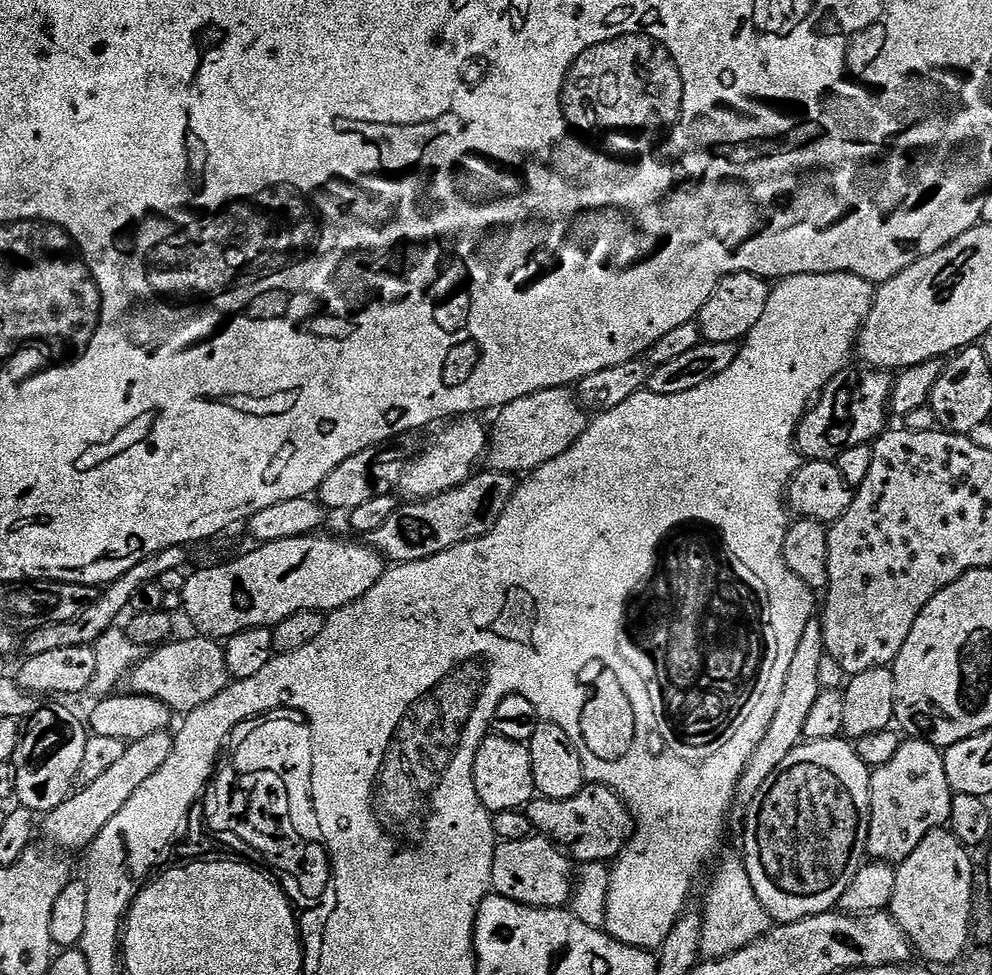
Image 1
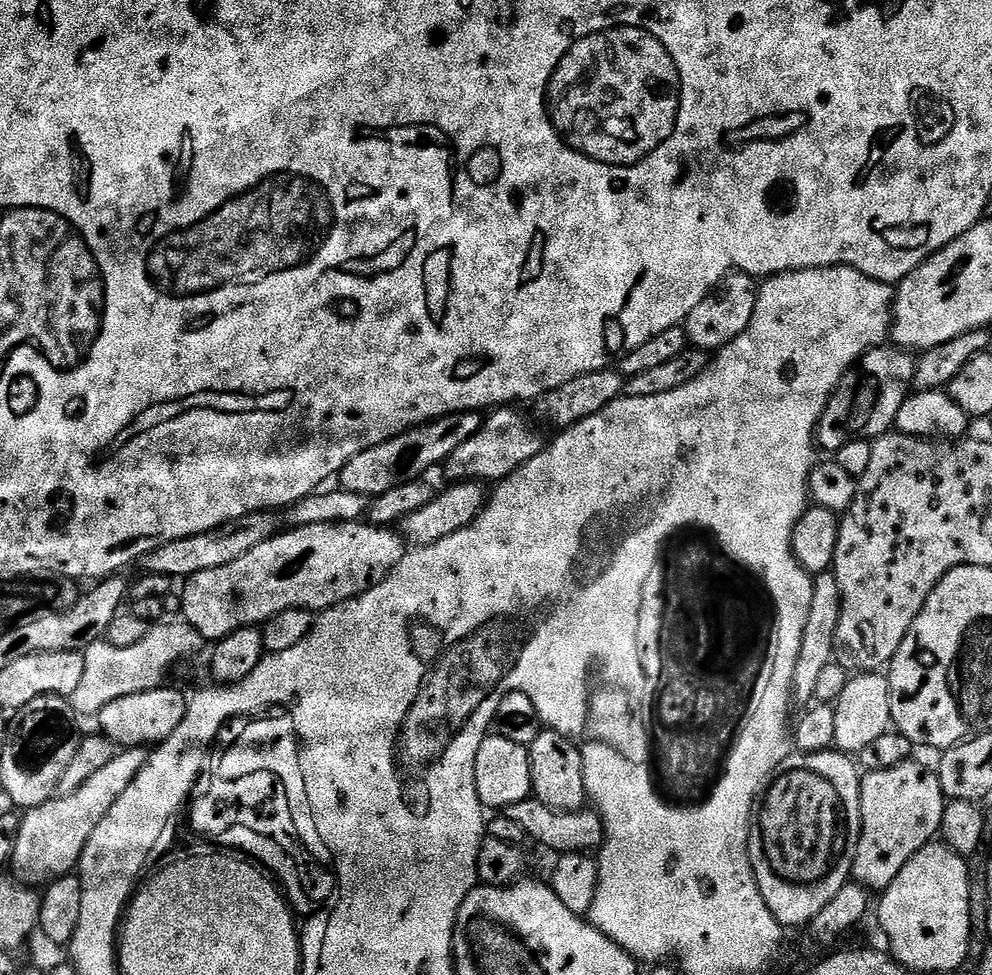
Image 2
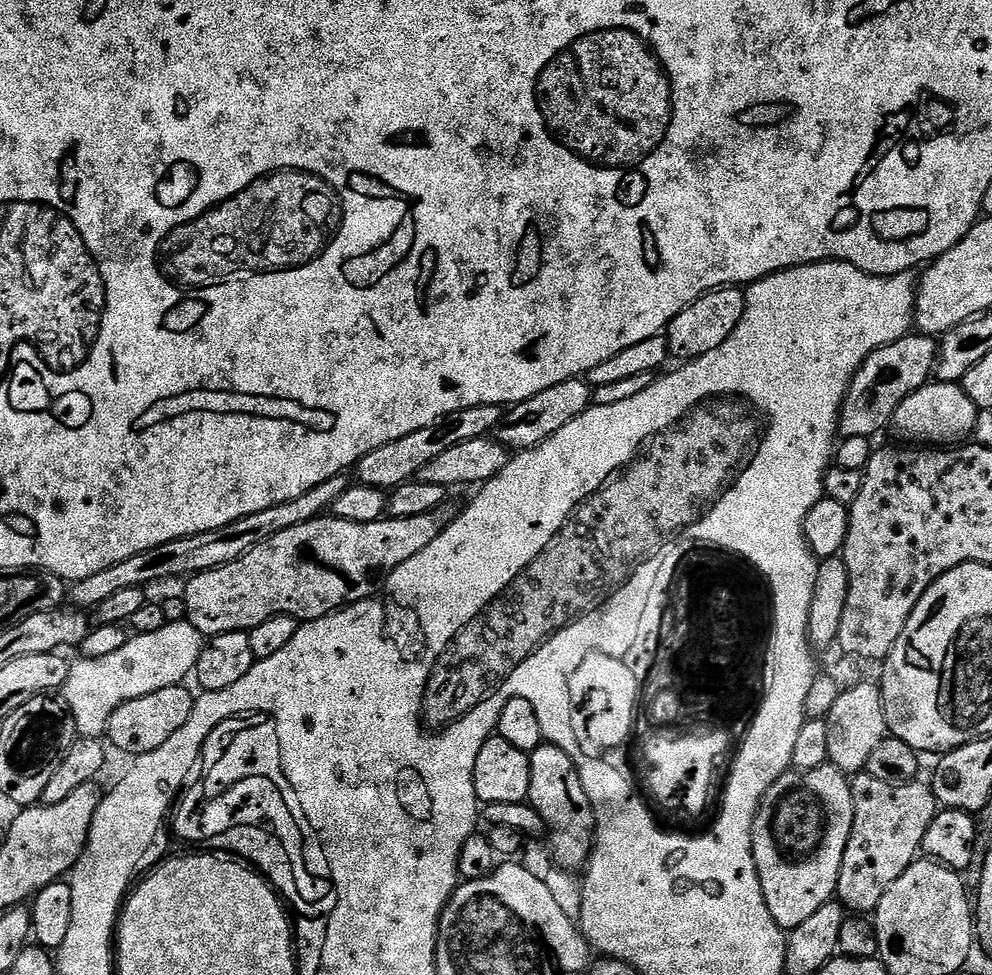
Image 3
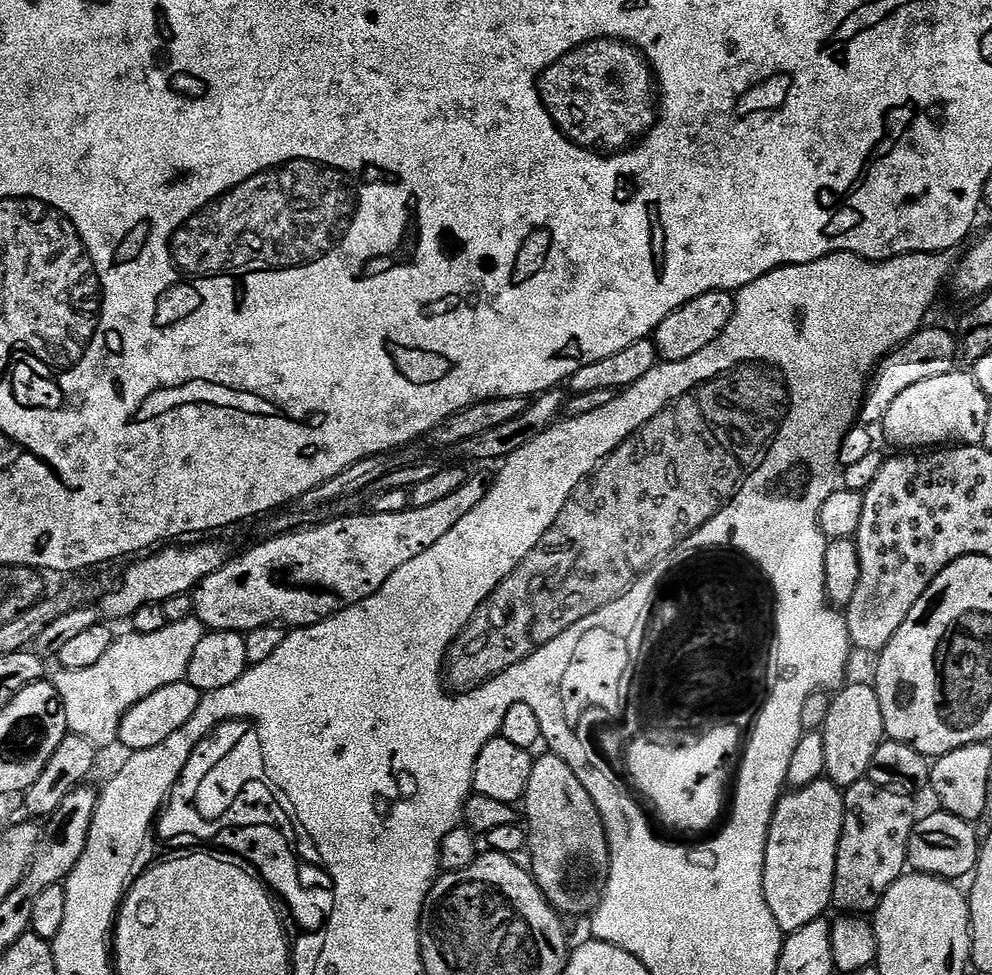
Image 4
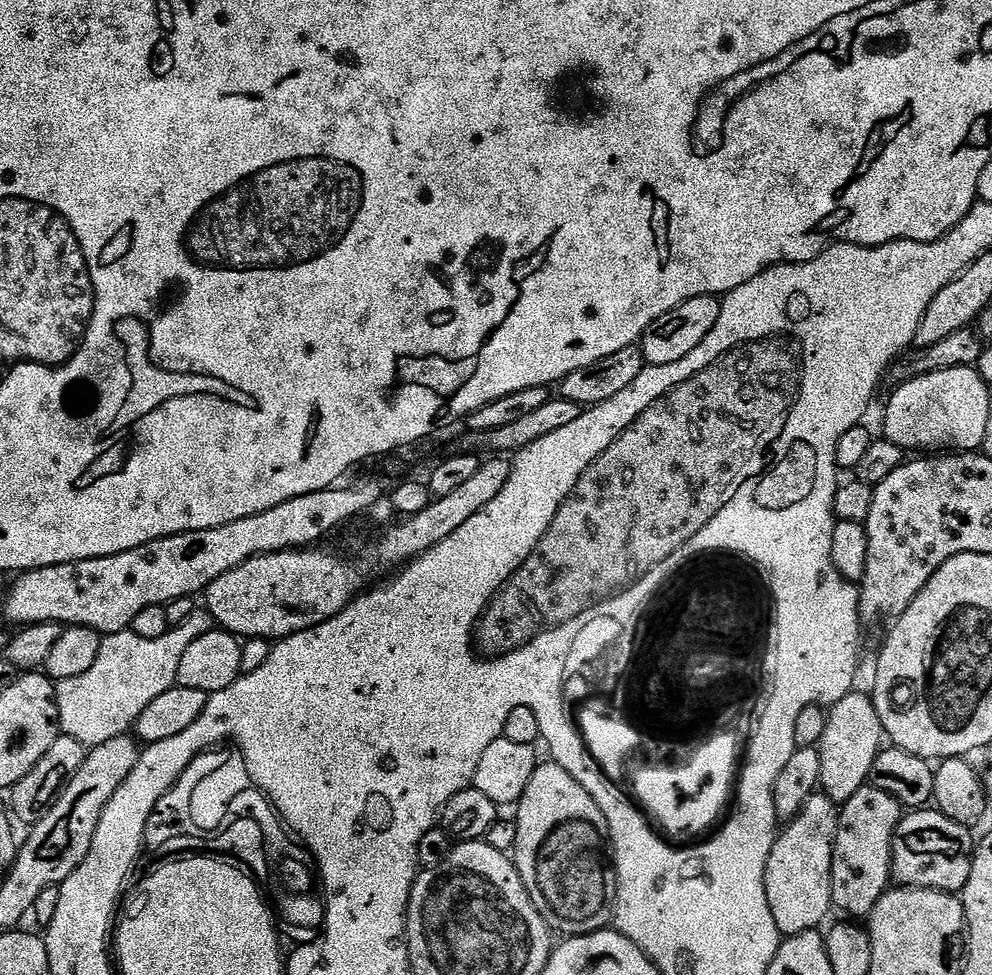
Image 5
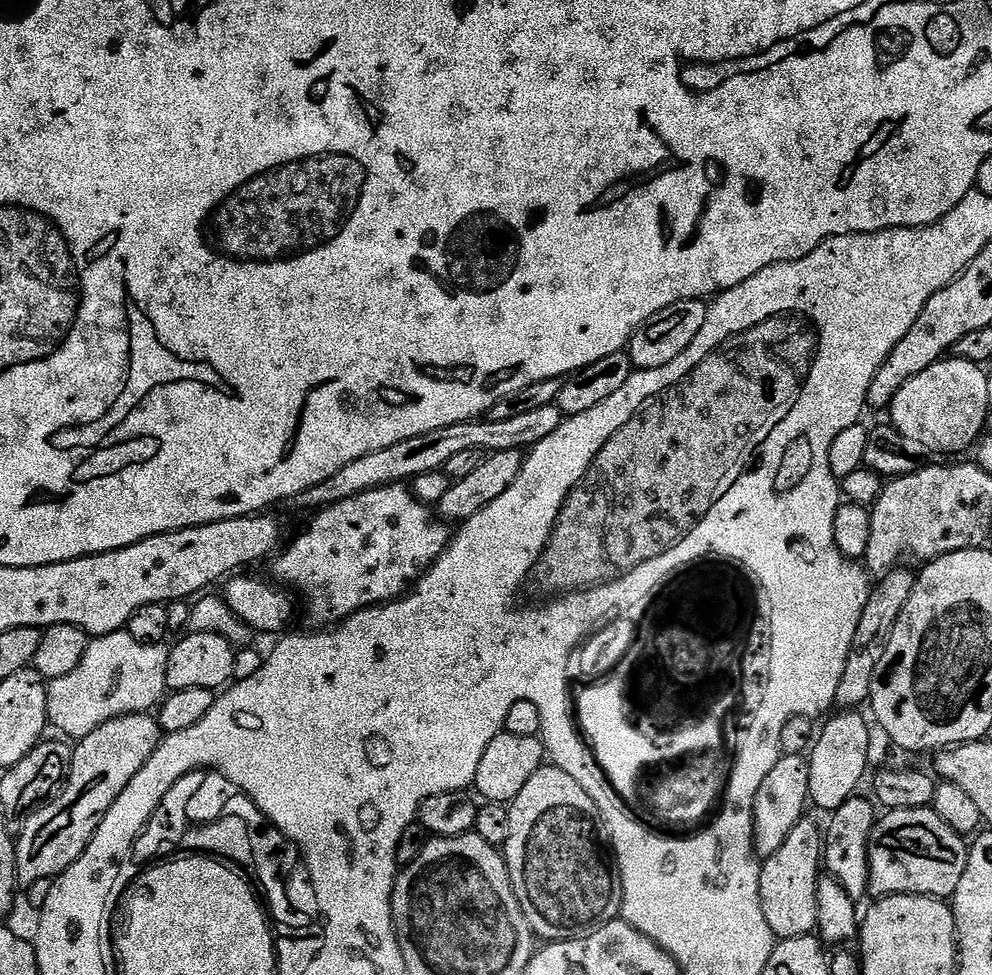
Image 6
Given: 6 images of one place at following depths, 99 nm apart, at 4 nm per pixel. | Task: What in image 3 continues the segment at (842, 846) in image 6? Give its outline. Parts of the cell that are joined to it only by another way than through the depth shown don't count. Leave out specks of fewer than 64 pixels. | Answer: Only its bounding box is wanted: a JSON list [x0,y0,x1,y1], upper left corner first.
[836,771,938,914]

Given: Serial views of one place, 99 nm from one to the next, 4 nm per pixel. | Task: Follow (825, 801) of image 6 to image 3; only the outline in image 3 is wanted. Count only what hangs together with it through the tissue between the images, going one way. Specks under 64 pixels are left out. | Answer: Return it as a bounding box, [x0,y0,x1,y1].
[826,683,889,774]

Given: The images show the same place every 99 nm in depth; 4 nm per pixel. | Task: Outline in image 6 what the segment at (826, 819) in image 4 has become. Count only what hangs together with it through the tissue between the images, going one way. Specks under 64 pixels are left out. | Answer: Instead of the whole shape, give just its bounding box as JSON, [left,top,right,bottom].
[760,818,822,941]

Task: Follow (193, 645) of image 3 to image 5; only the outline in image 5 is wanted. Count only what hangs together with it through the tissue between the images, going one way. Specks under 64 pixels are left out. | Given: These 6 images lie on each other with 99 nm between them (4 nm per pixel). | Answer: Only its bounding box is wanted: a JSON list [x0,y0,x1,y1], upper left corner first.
[56,610,214,749]

